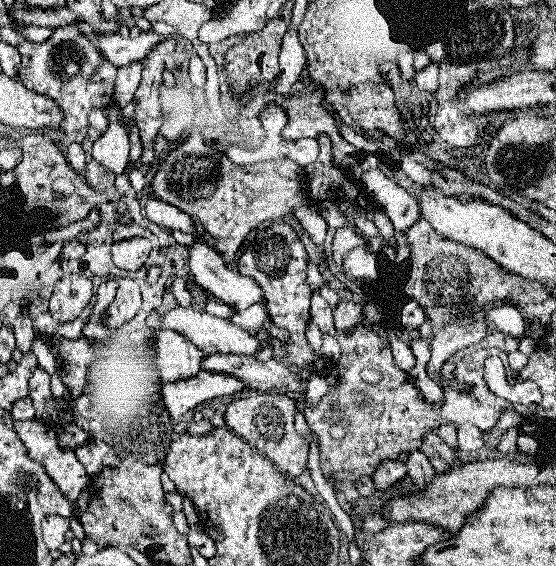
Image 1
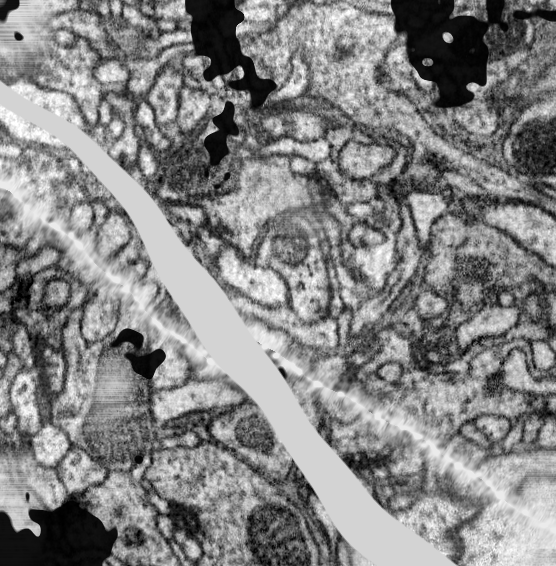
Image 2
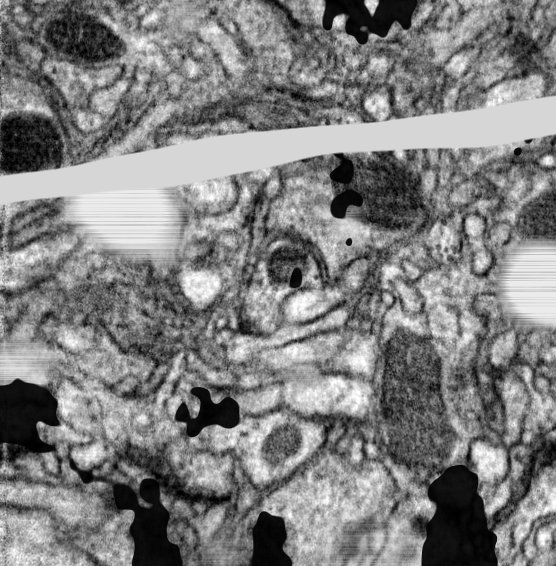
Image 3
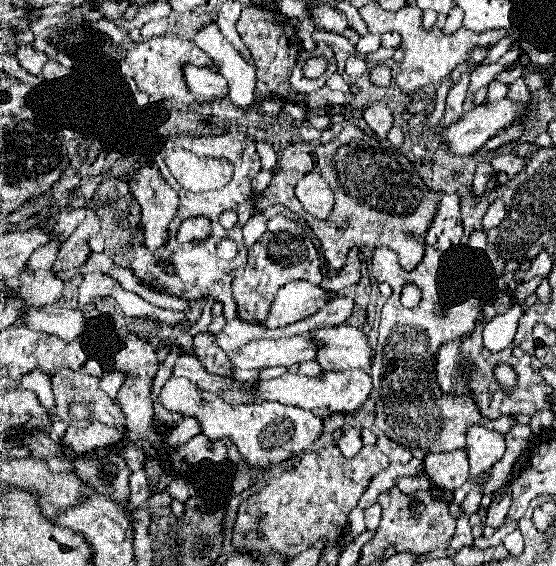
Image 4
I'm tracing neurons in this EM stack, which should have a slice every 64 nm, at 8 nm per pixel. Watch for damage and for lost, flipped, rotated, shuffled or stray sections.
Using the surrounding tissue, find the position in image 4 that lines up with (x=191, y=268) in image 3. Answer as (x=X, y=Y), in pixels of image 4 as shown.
(x=187, y=248)

